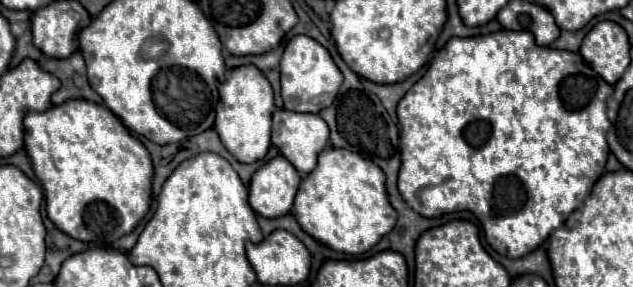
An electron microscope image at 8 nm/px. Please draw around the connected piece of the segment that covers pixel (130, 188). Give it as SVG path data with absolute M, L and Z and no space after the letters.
M73 98L45 112L27 112L23 124L25 150L45 190L47 216L57 228L77 240L109 246L145 218L151 204L151 156L109 108Z

